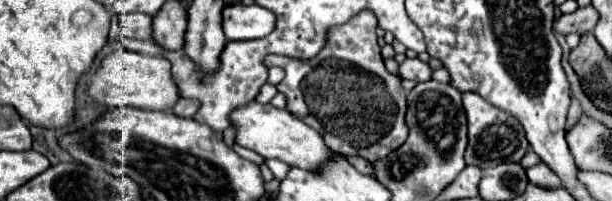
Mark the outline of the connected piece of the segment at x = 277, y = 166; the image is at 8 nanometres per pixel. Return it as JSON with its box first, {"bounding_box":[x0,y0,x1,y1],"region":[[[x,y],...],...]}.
{"bounding_box":[265,159,291,181],"region":[[[269,159],[269,161],[265,161],[265,163],[267,163],[267,167],[273,171],[275,179],[279,179],[279,181],[283,181],[283,179],[287,177],[289,169],[291,169],[287,163],[283,163],[283,161],[275,161],[275,159]]]}

